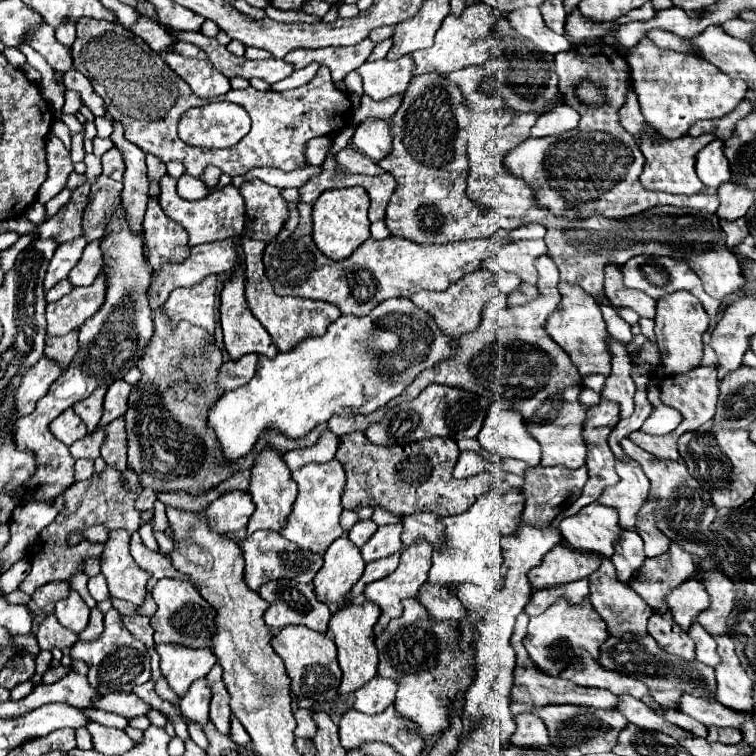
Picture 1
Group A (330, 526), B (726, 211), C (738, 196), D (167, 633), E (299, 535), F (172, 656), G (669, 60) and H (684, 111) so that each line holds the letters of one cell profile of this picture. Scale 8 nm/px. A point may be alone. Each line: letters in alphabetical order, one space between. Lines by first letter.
A E
B C
D
F
G H

